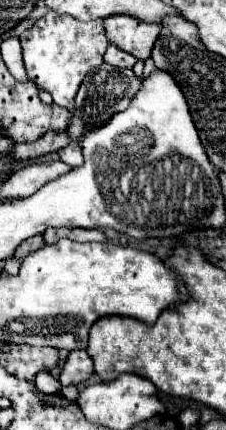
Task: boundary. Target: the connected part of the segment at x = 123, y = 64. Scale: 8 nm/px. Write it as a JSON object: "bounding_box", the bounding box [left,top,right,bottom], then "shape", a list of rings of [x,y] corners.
{"bounding_box":[105,44,137,68],"shape":[[[109,44],[107,52],[105,52],[105,62],[111,64],[111,66],[117,66],[117,68],[133,68],[137,58],[127,54],[127,52],[123,52],[123,50],[119,50],[117,46]]]}

